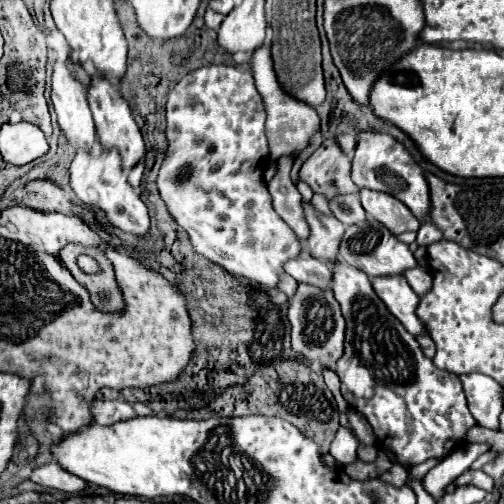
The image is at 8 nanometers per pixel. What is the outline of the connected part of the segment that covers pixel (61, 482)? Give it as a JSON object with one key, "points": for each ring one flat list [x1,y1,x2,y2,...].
{"points":[[44,464,40,468,36,468,30,476,32,482,48,486,48,488,56,488,68,494,76,494,88,488,86,480,80,480,78,476,72,476,68,470,60,468,60,464]]}

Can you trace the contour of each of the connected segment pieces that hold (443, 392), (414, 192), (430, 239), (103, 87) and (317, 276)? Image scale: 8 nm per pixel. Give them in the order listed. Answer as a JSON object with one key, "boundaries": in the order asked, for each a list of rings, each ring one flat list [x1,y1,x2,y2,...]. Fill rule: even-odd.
{"boundaries":[[[334,264,334,296,342,306,342,316,346,320,346,342,344,342,344,356,336,364,336,374,342,382,342,396,344,400,354,406,370,426,374,428,380,442,388,444,382,446,396,454,396,460,402,466,416,466,428,458,446,456,454,446,460,444,466,430,476,424,472,418,466,396,462,390,462,382,456,374,438,370,428,356,424,356,420,344,414,336,406,332,406,328,388,312,384,302,376,296,368,276,358,268,346,264]],[[374,132,360,134,360,140,354,152,354,160,352,160,352,180,356,182,358,188,392,194,402,204,406,204,420,222,428,218,428,208,432,208,432,202,430,202,430,190,428,190,424,172,412,160,412,156,404,150,404,146,398,144,392,136,374,134]],[[430,220,422,222,420,224,420,230,418,230,418,244,420,246,428,246,428,244,434,244,436,240,442,240,442,232,436,228,436,224,432,224]],[[92,76,92,86,88,90,88,104,90,104,92,116,94,116,98,142,102,144,102,148,116,148,122,156,124,170,132,170,146,154,146,146,144,146,144,138,142,138,136,122,132,120,130,108,126,104,126,100,122,98,122,94,116,90,116,86,110,80]],[[298,256,286,262,284,270,302,284,312,284,316,288,330,288,332,284,332,268,312,256]]]}

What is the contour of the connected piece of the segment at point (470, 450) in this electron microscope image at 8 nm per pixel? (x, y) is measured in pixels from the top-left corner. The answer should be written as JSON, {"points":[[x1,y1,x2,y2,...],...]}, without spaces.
{"points":[[480,442,480,444,466,444,462,450,454,450,452,454,448,454,448,458,444,458,436,468,432,468,426,476,424,476,424,488,434,496,440,498,442,496,442,488,452,484,452,480,456,476,460,476,464,470,468,470,472,466,472,462,484,454,492,450,490,444]]}

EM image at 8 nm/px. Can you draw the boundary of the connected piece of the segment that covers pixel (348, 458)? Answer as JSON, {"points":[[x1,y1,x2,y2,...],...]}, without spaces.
{"points":[[340,426,336,438,330,444,330,454,336,458,336,462,346,466,346,464,352,464,358,458,356,448,358,448,358,438,354,436,354,432,350,428]]}

